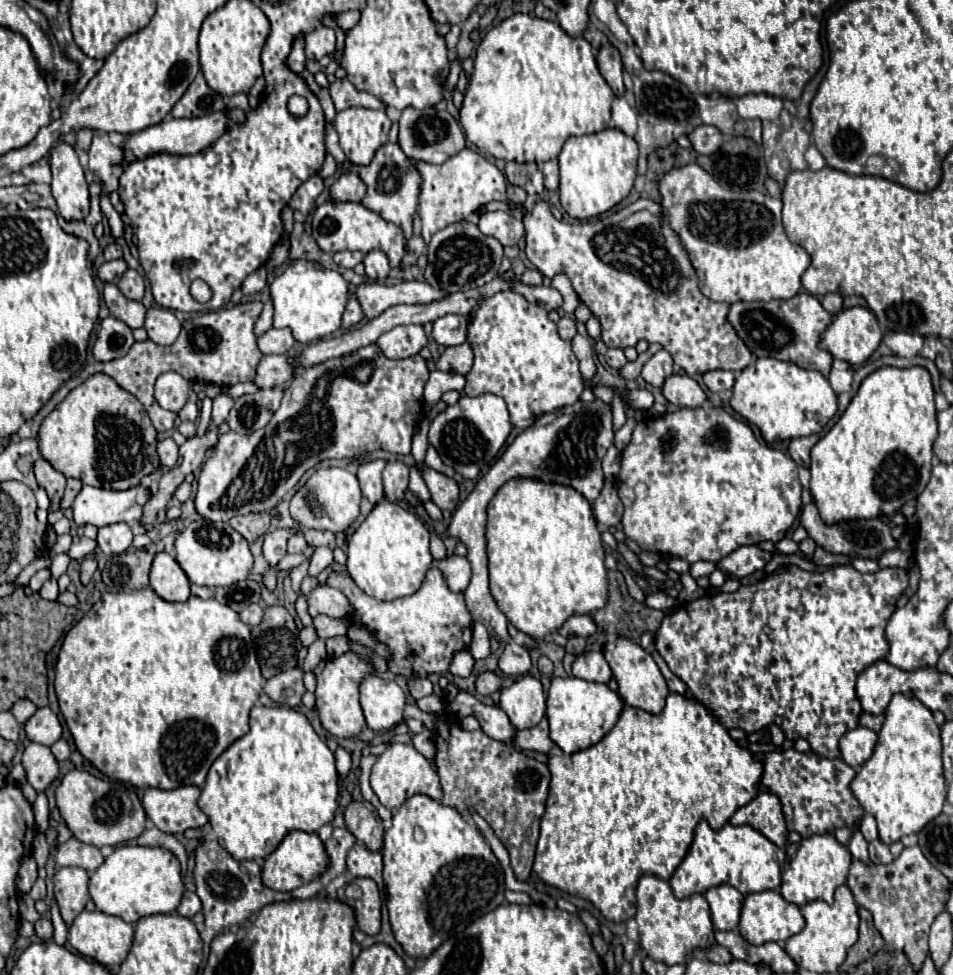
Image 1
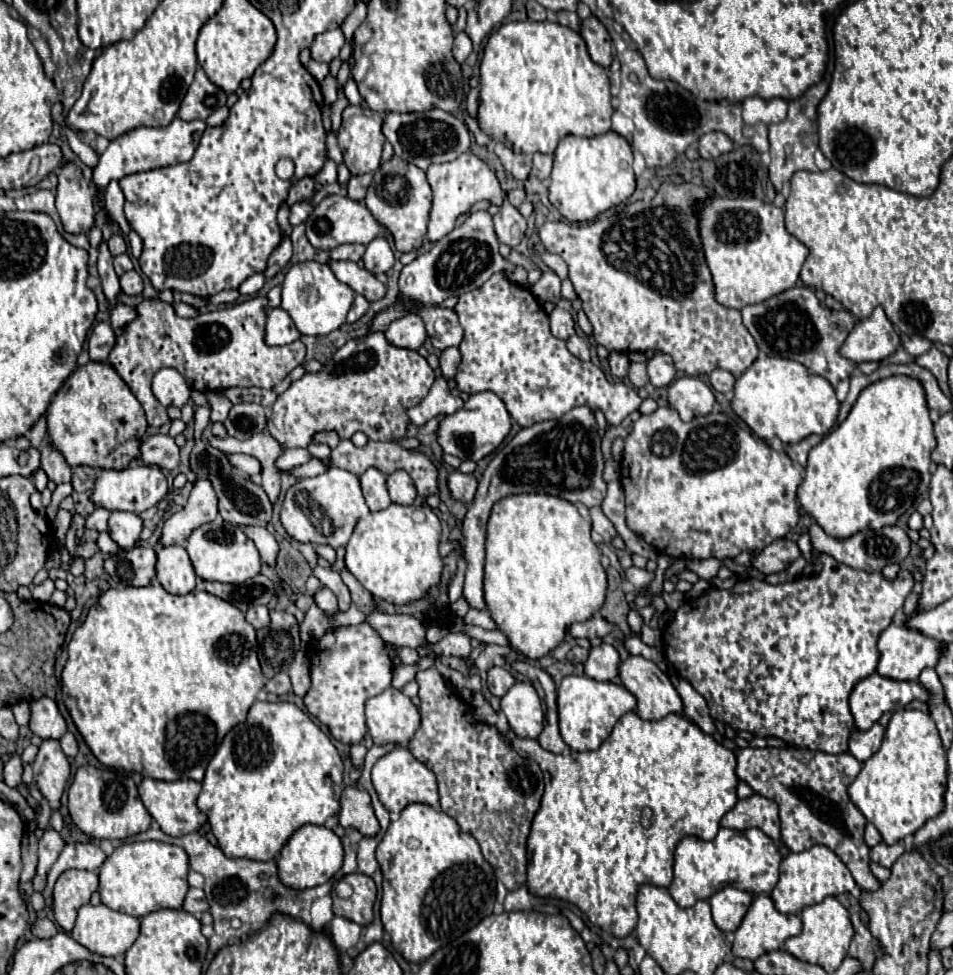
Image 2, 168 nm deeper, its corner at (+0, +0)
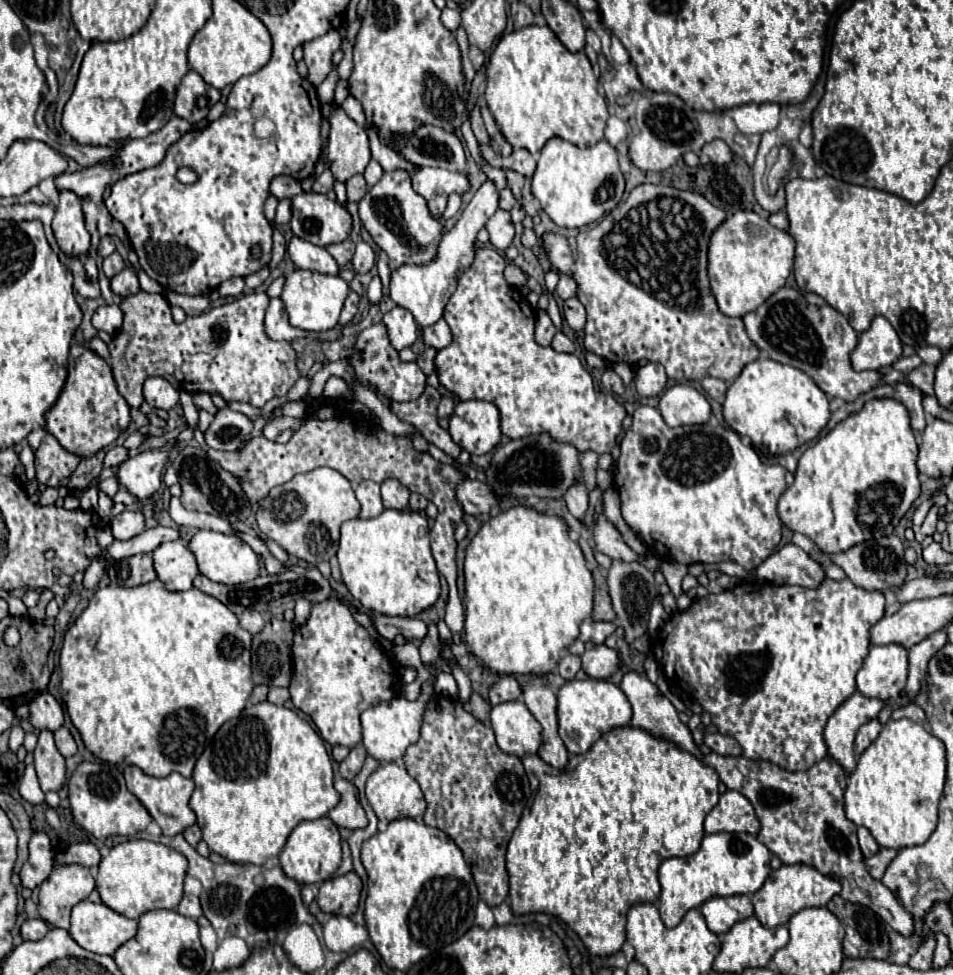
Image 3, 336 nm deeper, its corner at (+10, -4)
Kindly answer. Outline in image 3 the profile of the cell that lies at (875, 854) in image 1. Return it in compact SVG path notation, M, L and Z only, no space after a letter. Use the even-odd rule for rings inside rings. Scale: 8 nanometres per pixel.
M879 849L879 853L871 855L869 859L865 859L865 865L867 865L867 871L871 873L871 877L875 879L881 879L889 861L895 857L895 849Z

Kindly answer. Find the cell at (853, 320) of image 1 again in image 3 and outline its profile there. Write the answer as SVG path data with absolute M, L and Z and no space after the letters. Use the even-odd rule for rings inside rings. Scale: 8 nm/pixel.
M875 317L871 327L859 335L857 347L851 351L851 367L855 371L881 369L893 365L901 357L901 341L885 317Z

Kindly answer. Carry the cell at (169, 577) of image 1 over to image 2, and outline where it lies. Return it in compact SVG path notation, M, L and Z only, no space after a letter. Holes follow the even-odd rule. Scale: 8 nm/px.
M181 545L157 549L157 579L173 595L185 595L195 589L197 575Z

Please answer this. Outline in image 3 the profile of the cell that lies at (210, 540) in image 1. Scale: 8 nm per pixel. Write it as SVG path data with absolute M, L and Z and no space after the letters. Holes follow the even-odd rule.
M199 529L191 541L189 541L189 551L195 555L197 559L197 567L199 573L209 577L215 583L223 583L223 585L237 585L237 583L245 583L257 577L259 573L259 557L255 555L255 551L239 537L227 537L223 533L215 533L215 531L203 531Z

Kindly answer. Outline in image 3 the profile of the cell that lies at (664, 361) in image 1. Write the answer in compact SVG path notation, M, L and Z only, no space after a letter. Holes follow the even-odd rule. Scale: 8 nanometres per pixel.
M645 363L635 373L635 385L637 385L637 393L641 397L659 395L667 385L665 367L661 363Z

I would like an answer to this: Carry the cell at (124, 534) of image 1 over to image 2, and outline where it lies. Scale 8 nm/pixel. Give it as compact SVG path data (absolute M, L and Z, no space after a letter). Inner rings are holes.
M117 511L109 517L109 535L121 549L133 549L143 529L143 521L137 513Z

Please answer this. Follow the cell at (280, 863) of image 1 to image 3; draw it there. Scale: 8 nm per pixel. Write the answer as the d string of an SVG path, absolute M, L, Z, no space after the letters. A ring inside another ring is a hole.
M327 817L315 821L301 821L289 835L279 855L279 861L283 873L301 885L313 885L329 879L341 863L341 837L337 825Z

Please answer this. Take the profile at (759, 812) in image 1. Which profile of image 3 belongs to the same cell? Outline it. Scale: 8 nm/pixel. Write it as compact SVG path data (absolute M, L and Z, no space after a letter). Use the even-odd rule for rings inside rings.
M725 791L719 803L705 819L705 833L735 831L735 833L759 833L759 819L753 805L737 791Z

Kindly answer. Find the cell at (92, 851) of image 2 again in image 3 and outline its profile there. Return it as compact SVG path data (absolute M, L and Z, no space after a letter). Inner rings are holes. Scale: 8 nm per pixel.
M77 843L71 845L65 853L55 855L55 865L83 865L93 867L99 865L101 855L93 843Z

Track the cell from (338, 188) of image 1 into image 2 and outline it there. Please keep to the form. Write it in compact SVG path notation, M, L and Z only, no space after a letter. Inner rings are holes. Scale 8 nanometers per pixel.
M365 173L365 175L353 175L349 179L349 197L353 201L363 201L365 199L365 193L367 193L367 187L371 185L371 179L373 175L371 173Z

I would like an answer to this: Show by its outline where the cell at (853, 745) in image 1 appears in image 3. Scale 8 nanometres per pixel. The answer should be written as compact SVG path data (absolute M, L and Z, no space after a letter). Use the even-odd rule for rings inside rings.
M871 719L863 727L859 727L857 739L855 739L855 757L859 757L877 739L879 731L881 731L881 723L877 719Z

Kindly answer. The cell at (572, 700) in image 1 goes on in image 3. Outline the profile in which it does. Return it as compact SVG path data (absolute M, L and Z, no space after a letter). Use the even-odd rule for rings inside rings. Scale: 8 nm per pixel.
M573 679L565 681L557 693L557 719L559 719L559 735L567 751L573 755L581 755L587 753L591 745L613 727L629 725L631 705L625 693L611 681Z

